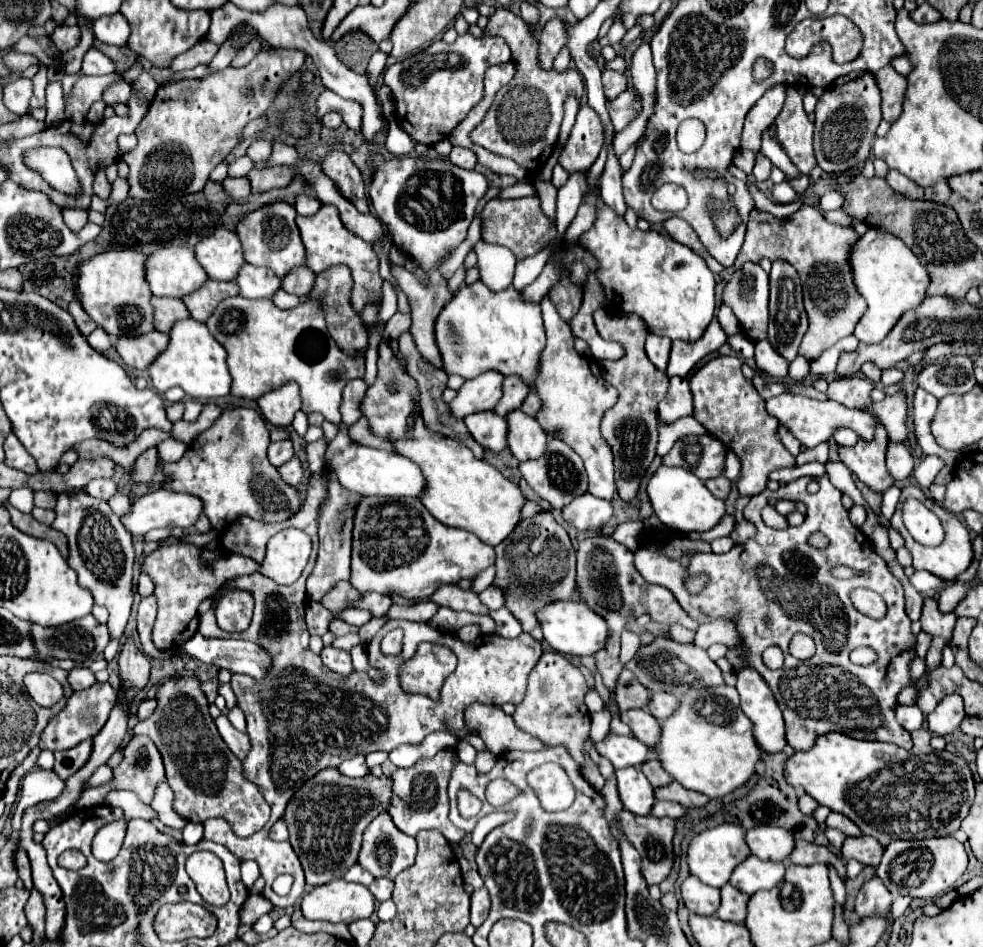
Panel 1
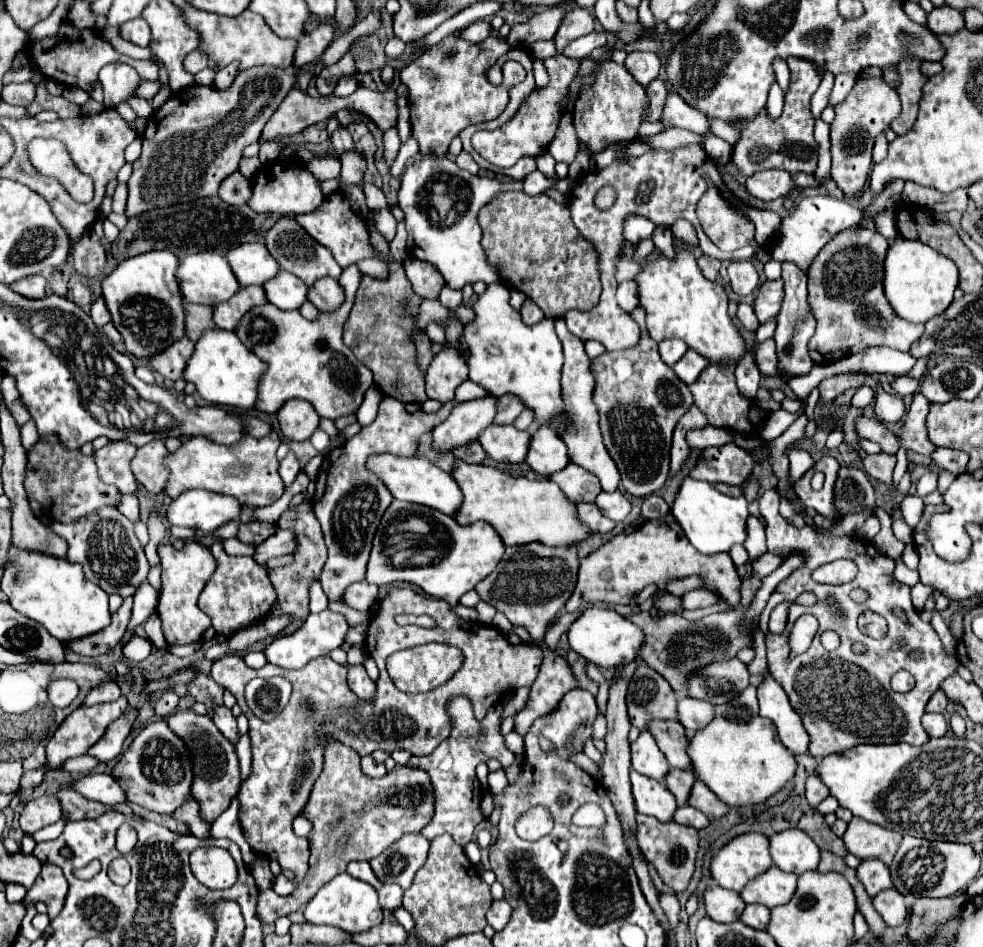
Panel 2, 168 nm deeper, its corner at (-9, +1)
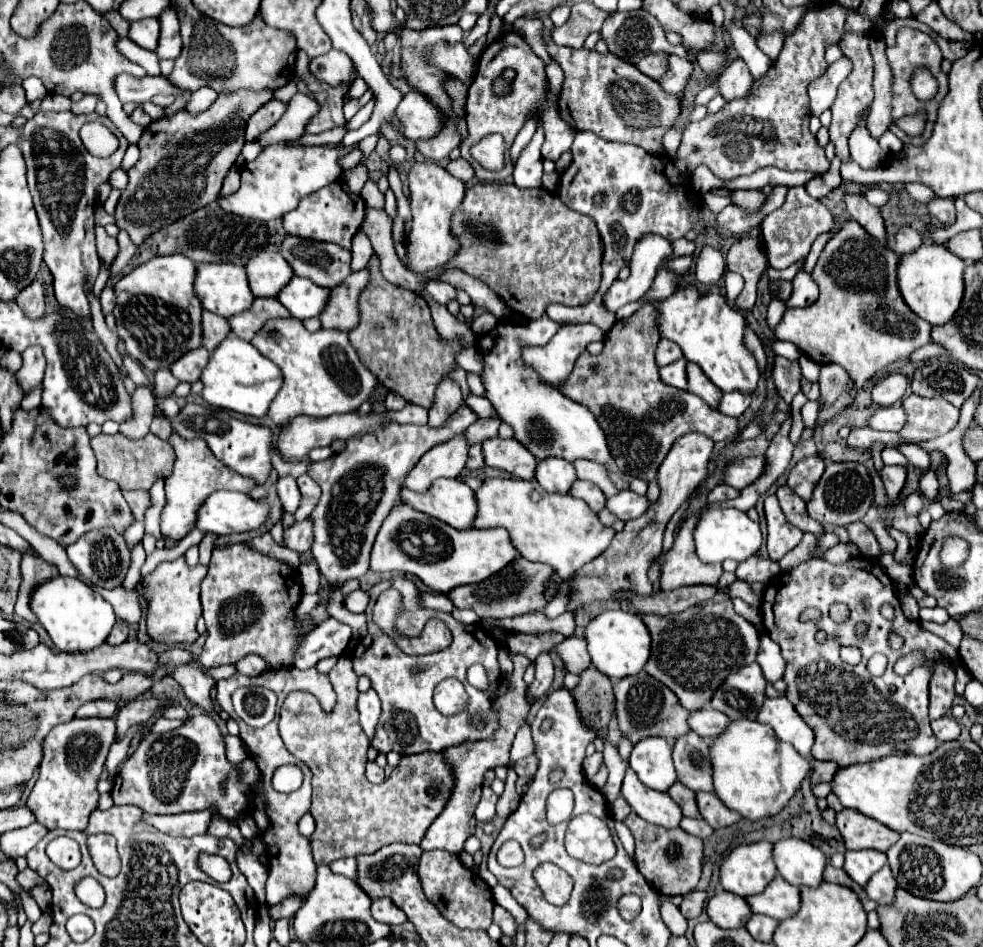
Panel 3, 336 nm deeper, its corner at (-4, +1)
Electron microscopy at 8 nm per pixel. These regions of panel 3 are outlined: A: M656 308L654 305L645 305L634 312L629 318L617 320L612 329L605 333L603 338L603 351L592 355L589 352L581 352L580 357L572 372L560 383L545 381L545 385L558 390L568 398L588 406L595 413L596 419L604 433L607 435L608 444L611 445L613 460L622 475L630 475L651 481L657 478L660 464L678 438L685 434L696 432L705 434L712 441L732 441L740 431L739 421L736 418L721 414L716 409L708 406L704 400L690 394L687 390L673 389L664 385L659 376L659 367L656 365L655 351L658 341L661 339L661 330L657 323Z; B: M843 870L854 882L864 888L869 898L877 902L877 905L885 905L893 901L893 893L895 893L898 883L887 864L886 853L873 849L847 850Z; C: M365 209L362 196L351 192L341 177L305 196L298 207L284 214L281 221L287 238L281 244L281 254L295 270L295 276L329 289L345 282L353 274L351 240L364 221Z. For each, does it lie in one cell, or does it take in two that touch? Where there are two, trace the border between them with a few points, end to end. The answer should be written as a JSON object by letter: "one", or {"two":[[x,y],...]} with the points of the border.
{"A":"one","B":{"two":[[886,864],[873,875],[863,887]]},"C":{"two":[[287,235],[297,235],[319,241],[332,241],[349,248]]}}

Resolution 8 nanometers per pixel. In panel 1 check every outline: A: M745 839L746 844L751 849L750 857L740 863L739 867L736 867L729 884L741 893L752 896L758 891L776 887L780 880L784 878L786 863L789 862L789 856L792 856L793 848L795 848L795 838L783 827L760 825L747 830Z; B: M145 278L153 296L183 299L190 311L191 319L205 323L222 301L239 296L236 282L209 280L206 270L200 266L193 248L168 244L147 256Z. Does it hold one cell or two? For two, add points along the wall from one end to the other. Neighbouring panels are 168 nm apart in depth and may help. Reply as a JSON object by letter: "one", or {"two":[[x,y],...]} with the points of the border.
{"A":{"two":[[751,854],[762,860],[783,861],[785,863]]},"B":{"two":[[209,280],[196,290],[186,294],[183,298]]}}

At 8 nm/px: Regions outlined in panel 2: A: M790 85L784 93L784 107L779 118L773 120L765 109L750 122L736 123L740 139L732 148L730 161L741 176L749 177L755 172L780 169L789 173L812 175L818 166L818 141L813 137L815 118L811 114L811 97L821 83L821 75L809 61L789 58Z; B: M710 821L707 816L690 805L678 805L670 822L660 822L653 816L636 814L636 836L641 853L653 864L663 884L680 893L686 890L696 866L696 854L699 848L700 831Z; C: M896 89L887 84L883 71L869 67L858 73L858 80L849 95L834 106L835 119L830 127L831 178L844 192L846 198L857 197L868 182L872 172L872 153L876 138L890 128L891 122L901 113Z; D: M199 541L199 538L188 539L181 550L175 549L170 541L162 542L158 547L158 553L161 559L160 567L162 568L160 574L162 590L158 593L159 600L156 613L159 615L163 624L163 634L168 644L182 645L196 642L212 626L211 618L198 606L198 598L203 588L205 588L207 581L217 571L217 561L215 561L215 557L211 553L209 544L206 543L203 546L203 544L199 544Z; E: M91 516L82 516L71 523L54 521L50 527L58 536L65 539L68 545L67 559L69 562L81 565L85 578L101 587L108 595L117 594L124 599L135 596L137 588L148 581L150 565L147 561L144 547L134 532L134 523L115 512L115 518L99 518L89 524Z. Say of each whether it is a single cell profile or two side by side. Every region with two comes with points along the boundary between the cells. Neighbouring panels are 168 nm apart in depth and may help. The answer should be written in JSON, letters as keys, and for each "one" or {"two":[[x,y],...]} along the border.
{"A":"one","B":{"two":[[672,821],[692,825],[699,831]]},"C":"one","D":"one","E":"one"}

